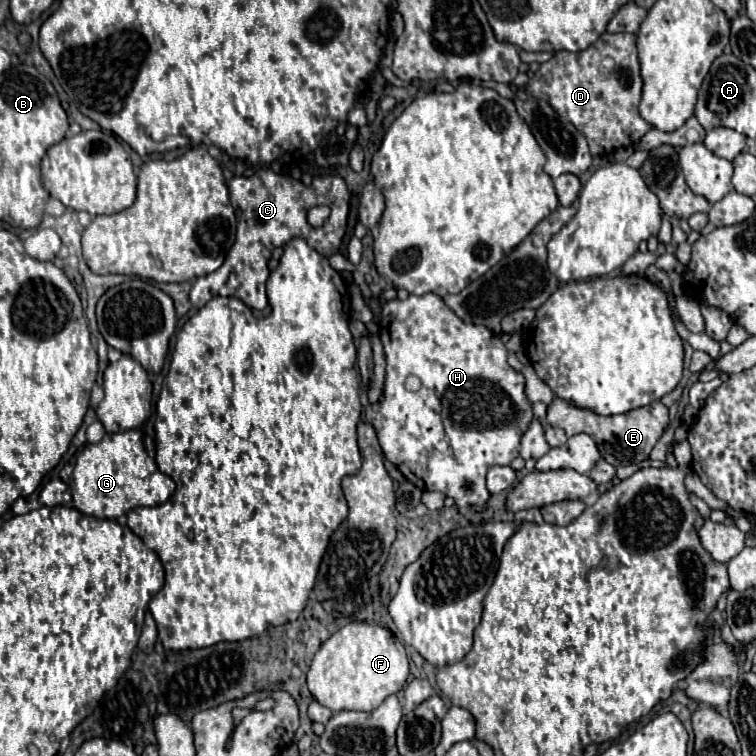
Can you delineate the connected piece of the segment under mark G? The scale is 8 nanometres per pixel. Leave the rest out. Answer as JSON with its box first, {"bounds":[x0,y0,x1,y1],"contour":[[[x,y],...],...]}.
{"bounds":[70,431,176,519],"contour":[[[142,431],[106,433],[100,443],[86,445],[78,455],[70,483],[72,505],[84,515],[118,519],[134,507],[154,507],[170,499],[176,485],[156,465],[156,449],[146,443]]]}

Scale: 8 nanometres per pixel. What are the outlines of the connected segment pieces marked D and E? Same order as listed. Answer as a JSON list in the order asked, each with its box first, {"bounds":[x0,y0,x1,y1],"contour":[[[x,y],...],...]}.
[{"bounds":[526,33,652,157],"contour":[[[602,33],[600,39],[594,45],[590,45],[586,51],[580,51],[580,53],[558,51],[558,53],[554,53],[554,57],[550,61],[542,63],[540,69],[534,73],[534,77],[528,81],[526,91],[530,93],[530,97],[546,99],[546,103],[550,103],[554,107],[554,111],[558,111],[558,115],[562,115],[564,119],[574,123],[574,127],[578,127],[578,131],[582,131],[582,135],[586,137],[592,157],[596,157],[596,155],[612,153],[620,147],[638,145],[640,137],[644,137],[652,129],[652,125],[646,123],[638,111],[638,105],[642,99],[642,85],[644,83],[640,77],[636,35],[632,35],[632,33]]]},{"bounds":[546,399,670,467],"contour":[[[554,399],[552,405],[548,407],[546,421],[552,427],[556,427],[556,425],[562,427],[568,437],[572,437],[576,433],[588,433],[596,441],[600,455],[610,465],[618,467],[618,465],[634,465],[634,463],[646,461],[650,451],[658,443],[658,439],[664,435],[664,429],[668,427],[670,417],[668,417],[668,407],[662,405],[660,401],[658,403],[650,403],[646,407],[640,407],[640,409],[632,409],[632,411],[622,413],[622,415],[602,417],[602,415],[596,415],[592,411],[568,405],[562,399]]]}]

